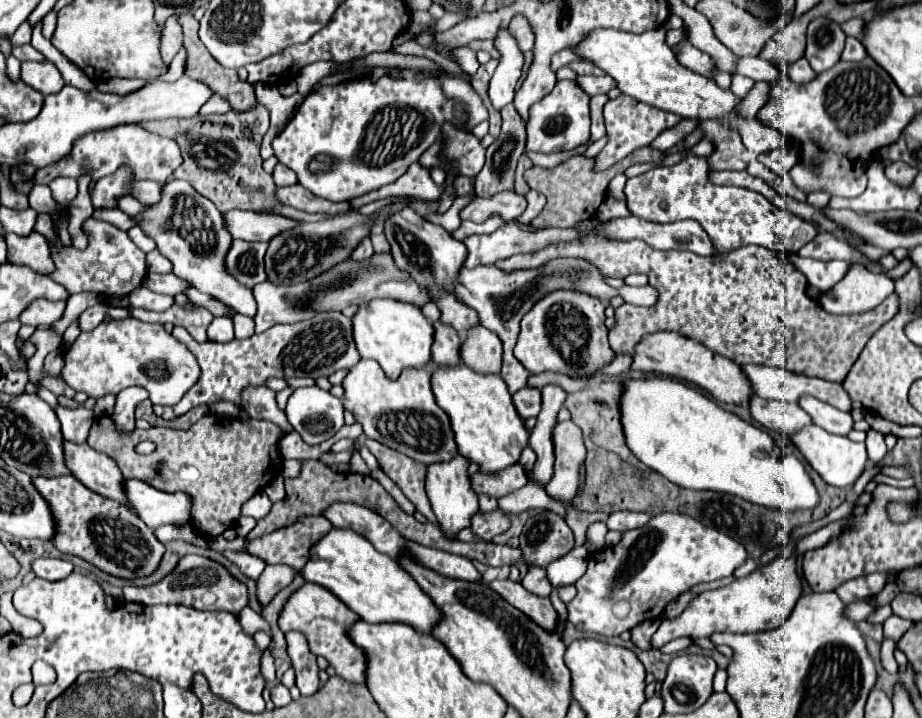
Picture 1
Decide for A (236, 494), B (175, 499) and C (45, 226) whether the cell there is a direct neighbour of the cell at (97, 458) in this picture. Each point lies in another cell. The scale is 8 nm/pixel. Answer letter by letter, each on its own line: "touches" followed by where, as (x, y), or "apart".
A: touches (108, 456)
B: touches (125, 493)
C: apart

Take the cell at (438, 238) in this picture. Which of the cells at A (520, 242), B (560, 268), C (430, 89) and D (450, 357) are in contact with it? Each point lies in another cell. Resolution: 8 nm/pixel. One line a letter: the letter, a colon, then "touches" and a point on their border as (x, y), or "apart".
A: touches (466, 253)
B: touches (462, 301)
C: apart
D: touches (451, 326)

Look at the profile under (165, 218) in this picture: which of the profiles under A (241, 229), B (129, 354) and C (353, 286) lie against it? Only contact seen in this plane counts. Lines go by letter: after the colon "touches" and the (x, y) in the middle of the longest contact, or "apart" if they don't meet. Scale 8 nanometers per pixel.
A: touches (227, 227)
B: apart
C: touches (255, 302)

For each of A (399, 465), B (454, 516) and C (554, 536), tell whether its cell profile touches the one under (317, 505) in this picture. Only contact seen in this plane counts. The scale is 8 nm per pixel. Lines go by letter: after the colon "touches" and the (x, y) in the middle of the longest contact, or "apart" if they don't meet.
A: touches (433, 523)
B: touches (444, 533)
C: touches (521, 552)

